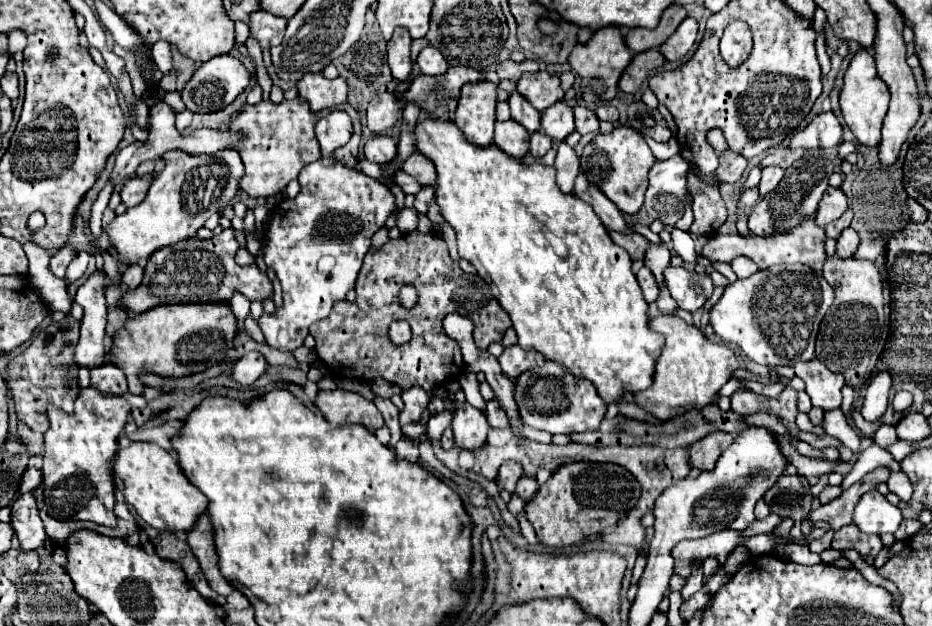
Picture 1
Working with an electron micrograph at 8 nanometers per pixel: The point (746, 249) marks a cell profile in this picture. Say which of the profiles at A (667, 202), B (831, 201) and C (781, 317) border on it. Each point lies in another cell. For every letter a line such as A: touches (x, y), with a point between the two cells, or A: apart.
A: apart
B: touches (817, 223)
C: touches (791, 264)

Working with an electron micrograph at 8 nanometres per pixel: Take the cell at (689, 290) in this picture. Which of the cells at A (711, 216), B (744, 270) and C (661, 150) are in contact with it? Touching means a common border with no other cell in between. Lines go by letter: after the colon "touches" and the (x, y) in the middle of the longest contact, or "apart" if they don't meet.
A: apart
B: apart
C: apart

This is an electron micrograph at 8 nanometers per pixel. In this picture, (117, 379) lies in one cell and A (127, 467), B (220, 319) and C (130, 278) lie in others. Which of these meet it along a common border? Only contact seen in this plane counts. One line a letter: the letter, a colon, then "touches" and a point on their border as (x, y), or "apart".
A: apart
B: touches (123, 373)
C: apart

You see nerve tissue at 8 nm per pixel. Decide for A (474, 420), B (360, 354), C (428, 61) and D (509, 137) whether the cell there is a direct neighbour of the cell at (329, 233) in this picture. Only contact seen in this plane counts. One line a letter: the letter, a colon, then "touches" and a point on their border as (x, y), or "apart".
A: apart
B: touches (325, 316)
C: apart
D: apart

